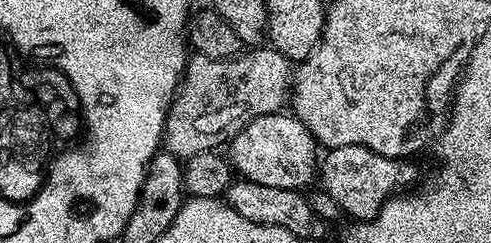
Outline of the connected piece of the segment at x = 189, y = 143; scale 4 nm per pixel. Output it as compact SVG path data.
M253 48L225 59L194 53L188 59L185 77L165 117L164 149L184 160L199 152L224 147L251 120L286 109L294 73L289 59L272 48Z

